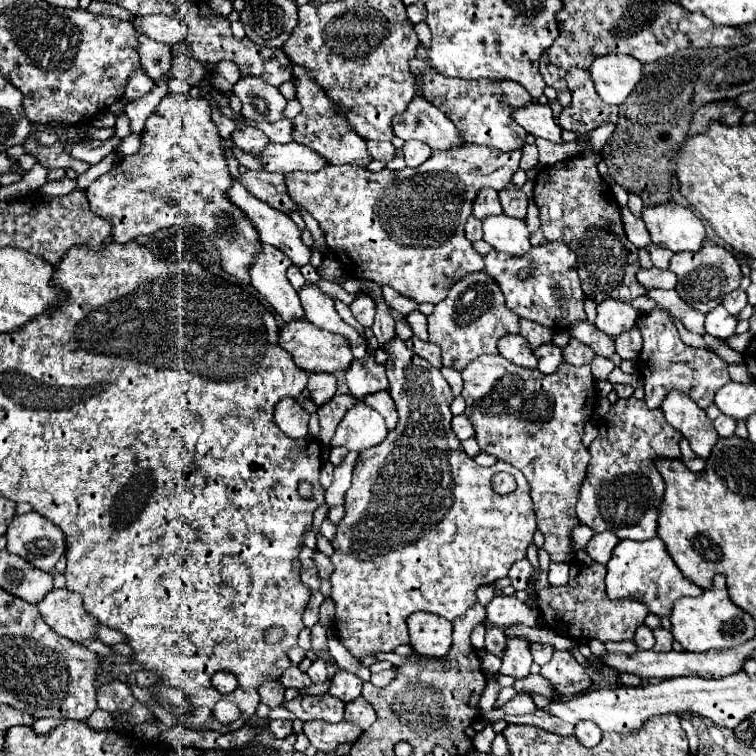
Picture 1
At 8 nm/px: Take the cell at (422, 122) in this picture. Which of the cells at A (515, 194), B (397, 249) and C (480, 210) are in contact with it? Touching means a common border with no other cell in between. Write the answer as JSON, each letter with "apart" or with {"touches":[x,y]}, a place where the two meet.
{"A":"apart","B":{"touches":[448,149]},"C":"apart"}

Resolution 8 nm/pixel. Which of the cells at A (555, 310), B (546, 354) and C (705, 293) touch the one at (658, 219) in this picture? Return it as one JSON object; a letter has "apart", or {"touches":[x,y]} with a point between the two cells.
{"A":"apart","B":"apart","C":{"touches":[691,251]}}

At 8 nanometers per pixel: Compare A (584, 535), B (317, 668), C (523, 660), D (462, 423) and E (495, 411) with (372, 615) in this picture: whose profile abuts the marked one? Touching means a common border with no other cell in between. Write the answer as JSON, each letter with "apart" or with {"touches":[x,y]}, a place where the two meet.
{"A":"apart","B":"apart","C":"apart","D":{"touches":[453,430]},"E":{"touches":[528,488]}}

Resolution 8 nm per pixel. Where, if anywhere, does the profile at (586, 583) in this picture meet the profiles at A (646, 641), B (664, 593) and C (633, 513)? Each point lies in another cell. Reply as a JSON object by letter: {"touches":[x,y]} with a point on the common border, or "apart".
{"A":{"touches":[635,631]},"B":{"touches":[621,598]},"C":"apart"}

